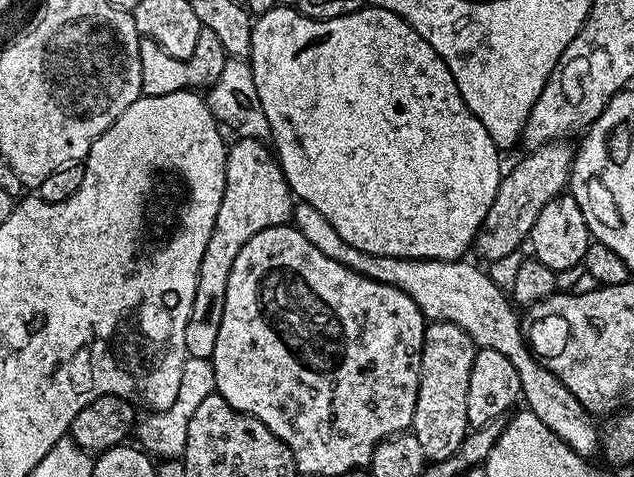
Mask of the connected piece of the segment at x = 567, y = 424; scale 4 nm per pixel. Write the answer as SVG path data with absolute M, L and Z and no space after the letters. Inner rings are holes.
M302 201L295 204L293 226L303 234L305 241L309 241L309 245L321 249L325 257L373 281L401 289L405 297L413 297L413 305L421 309L424 320L461 325L461 329L465 329L465 333L469 333L475 342L476 348L497 349L497 353L509 357L513 369L517 369L519 374L519 390L526 410L541 417L545 426L578 455L591 457L594 451L596 454L600 450L601 435L598 430L595 432L596 420L588 415L581 401L577 401L577 397L573 397L573 393L561 385L557 376L549 373L549 369L542 367L532 355L520 316L519 319L515 316L516 308L508 292L504 288L502 291L481 268L474 267L468 261L453 259L398 259L365 253L349 245L349 241L345 241L345 237L341 237L341 233L337 233L337 229L333 229L333 225L329 225L329 221L325 221L325 217L313 209L313 205Z

